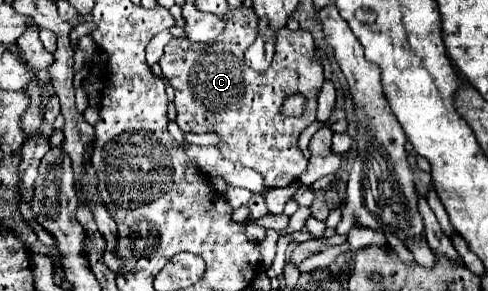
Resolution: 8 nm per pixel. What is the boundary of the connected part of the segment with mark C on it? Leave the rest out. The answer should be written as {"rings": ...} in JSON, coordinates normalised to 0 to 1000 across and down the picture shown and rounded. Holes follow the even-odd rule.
{"rings":[[[592,100],[572,107],[568,120],[568,175],[559,196],[555,230],[535,251],[523,251],[502,223],[498,203],[486,203],[477,189],[445,189],[445,148],[391,148],[387,134],[350,134],[338,155],[338,189],[330,196],[330,237],[334,258],[346,271],[346,285],[359,306],[359,368],[363,402],[359,423],[379,457],[445,457],[453,471],[449,512],[465,553],[494,560],[502,574],[523,581],[539,601],[539,622],[547,643],[588,643],[613,615],[613,601],[629,581],[629,546],[621,540],[621,519],[613,512],[609,485],[625,436],[633,436],[645,416],[650,388],[650,326],[662,292],[662,223],[645,189],[645,141],[633,107],[605,107],[596,120]],[[617,320],[629,340],[629,375],[617,402],[580,402],[576,361],[588,326]]]}

